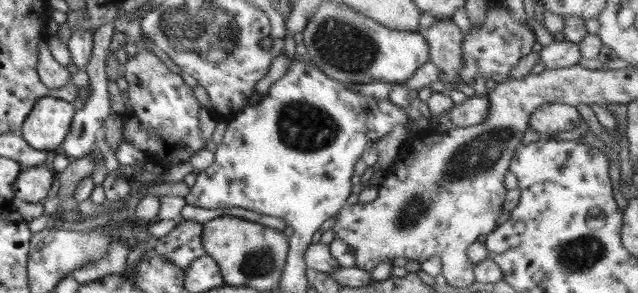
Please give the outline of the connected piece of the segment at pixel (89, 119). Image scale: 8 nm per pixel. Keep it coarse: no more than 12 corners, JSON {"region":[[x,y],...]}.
{"region":[[113,25],[98,27],[86,64],[90,95],[60,144],[70,159],[94,150],[111,101],[104,71]]}

